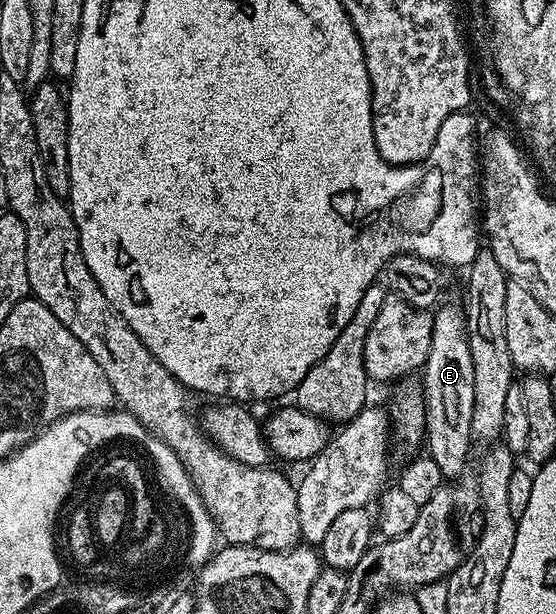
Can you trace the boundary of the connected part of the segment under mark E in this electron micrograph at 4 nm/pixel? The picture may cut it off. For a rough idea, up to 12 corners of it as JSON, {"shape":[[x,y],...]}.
{"shape":[[457,304],[422,368],[426,454],[445,480],[474,446],[474,361]]}

